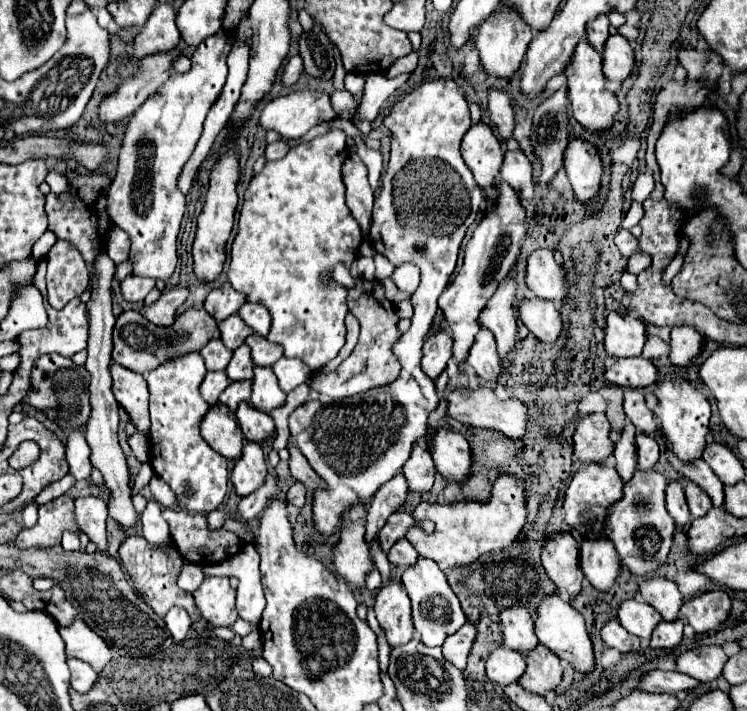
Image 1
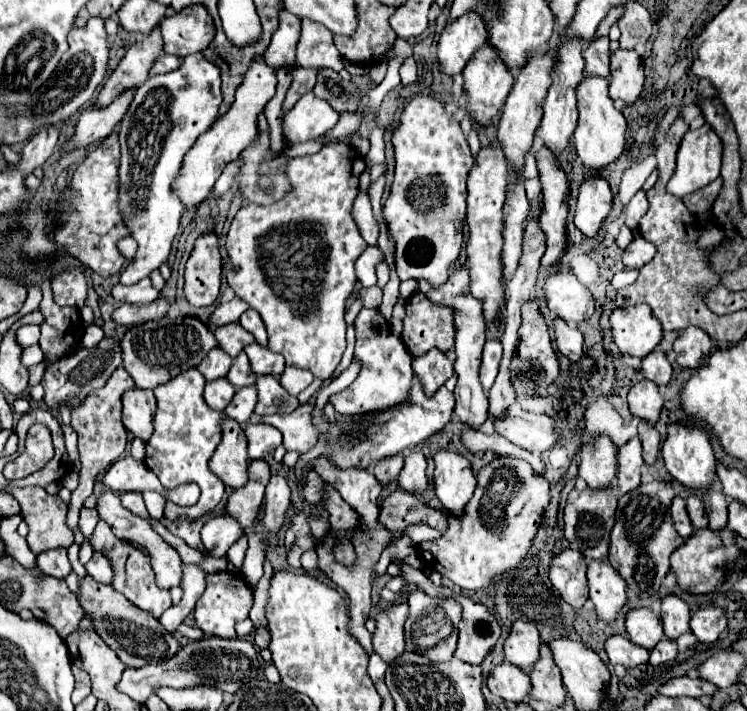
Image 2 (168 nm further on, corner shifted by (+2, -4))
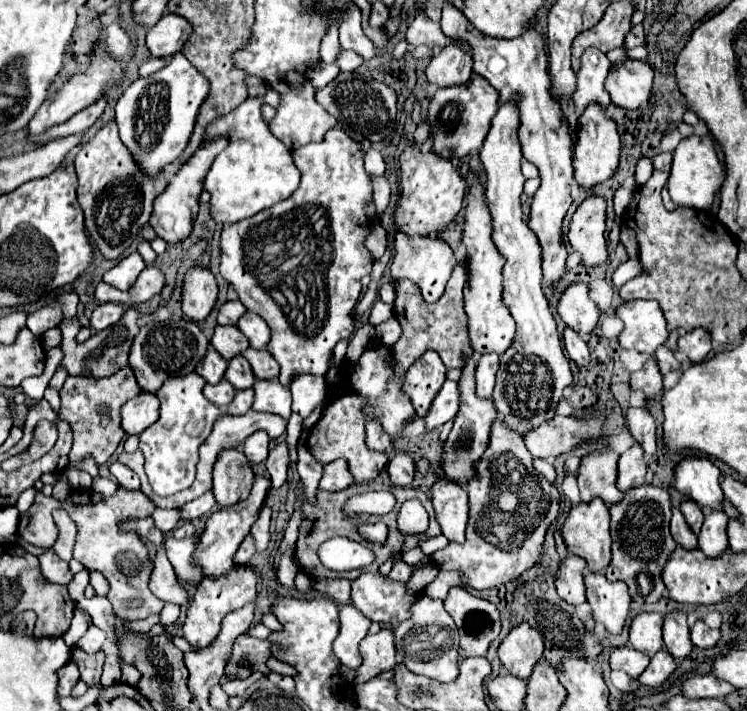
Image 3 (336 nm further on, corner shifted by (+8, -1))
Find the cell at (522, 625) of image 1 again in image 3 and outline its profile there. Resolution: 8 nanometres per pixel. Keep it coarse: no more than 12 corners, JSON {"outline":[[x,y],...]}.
{"outline":[[520,623],[498,657],[514,677],[528,679],[542,659],[542,635]]}

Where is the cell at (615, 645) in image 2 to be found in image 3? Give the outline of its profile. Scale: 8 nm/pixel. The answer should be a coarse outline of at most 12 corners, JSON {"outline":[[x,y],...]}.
{"outline":[[630,645],[614,649],[610,667],[638,679],[650,657]]}

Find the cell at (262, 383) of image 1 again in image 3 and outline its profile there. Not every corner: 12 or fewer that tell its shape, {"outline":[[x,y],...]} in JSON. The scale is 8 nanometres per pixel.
{"outline":[[256,381],[254,411],[290,417],[290,391]]}

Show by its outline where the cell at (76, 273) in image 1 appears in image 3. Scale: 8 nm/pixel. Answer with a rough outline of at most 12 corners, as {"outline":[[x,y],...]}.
{"outline":[[74,291],[60,293],[58,303],[64,317],[76,315],[78,295]]}

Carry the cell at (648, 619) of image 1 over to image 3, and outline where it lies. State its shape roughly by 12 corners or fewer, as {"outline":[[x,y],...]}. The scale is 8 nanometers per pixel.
{"outline":[[640,613],[630,645],[652,657],[664,647],[662,615]]}

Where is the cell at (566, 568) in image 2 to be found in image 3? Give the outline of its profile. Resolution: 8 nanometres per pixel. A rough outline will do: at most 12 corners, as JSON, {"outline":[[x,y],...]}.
{"outline":[[568,555],[556,575],[558,595],[570,605],[586,601],[582,557]]}

